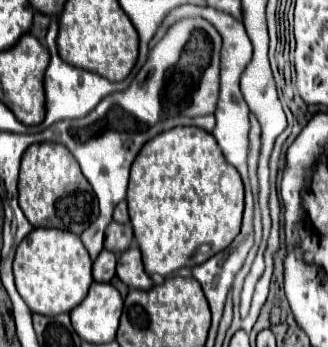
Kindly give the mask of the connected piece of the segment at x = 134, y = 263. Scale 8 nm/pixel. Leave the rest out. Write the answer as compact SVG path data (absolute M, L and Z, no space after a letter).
M132 242L132 248L128 248L128 252L122 252L118 258L118 266L116 266L116 274L118 278L130 286L130 288L138 288L138 290L148 290L152 286L150 276L144 272L142 268L142 258L140 258L140 248L136 242Z

